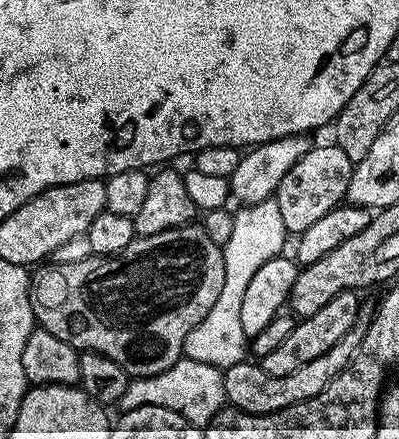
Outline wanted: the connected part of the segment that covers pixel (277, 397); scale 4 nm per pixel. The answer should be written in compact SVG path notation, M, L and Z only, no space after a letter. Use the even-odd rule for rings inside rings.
M365 309L358 310L357 320L353 327L342 339L335 341L335 345L331 345L331 349L327 349L327 353L323 353L323 357L315 357L315 361L309 362L308 365L302 365L300 369L295 369L295 373L287 373L287 377L271 377L271 373L263 370L260 362L257 361L236 363L224 368L222 381L225 403L230 407L238 407L243 413L266 415L275 413L279 409L287 409L291 405L302 403L311 397L319 397L319 393L323 393L323 389L327 389L331 385L331 381L335 381L335 377L339 377L339 373L343 373L343 369L347 369L351 365L351 361L356 359L364 348L365 334L370 322L370 312L368 310L365 312Z

